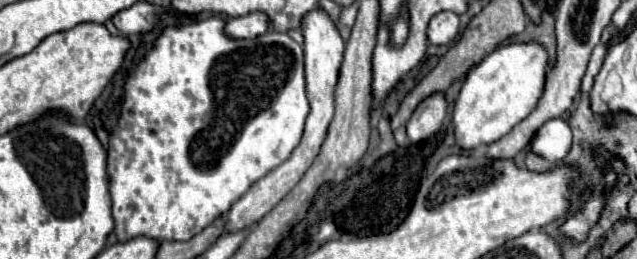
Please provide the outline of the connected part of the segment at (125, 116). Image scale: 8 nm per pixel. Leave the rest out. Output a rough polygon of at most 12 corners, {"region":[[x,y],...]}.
{"region":[[165,28],[109,138],[119,242],[191,240],[297,148],[303,48]]}

